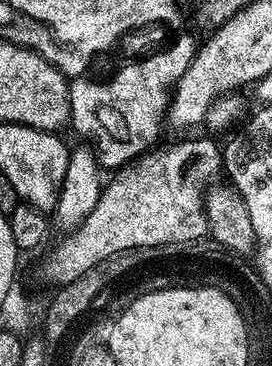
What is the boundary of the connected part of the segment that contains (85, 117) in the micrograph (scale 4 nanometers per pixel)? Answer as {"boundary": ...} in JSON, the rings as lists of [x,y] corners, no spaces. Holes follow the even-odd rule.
{"boundary":[[[180,37],[173,45],[144,57],[141,61],[132,61],[124,65],[112,81],[99,85],[89,79],[76,79],[69,84],[70,129],[80,137],[92,141],[97,161],[105,170],[119,170],[127,166],[147,145],[152,144],[160,131],[160,121],[165,120],[170,100],[170,90],[178,79],[190,67],[194,44],[188,37]],[[96,121],[104,129],[96,129]]]}

